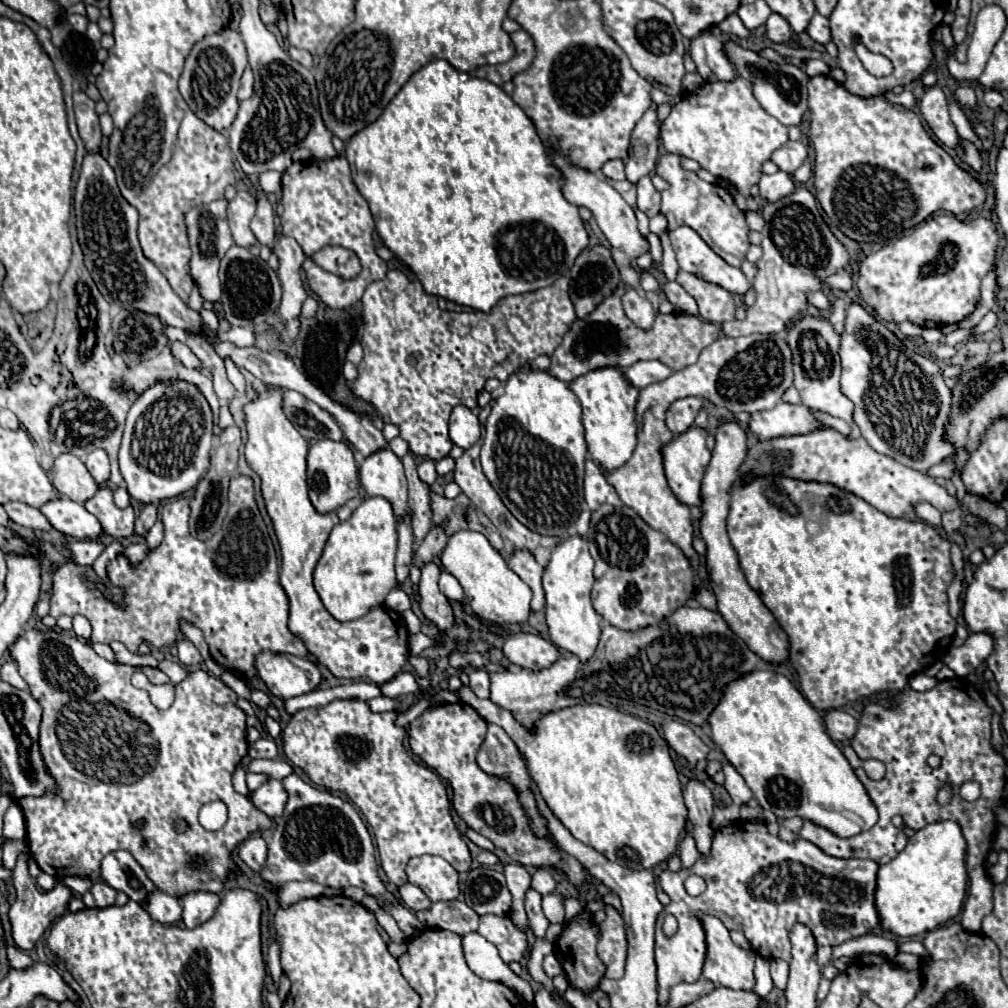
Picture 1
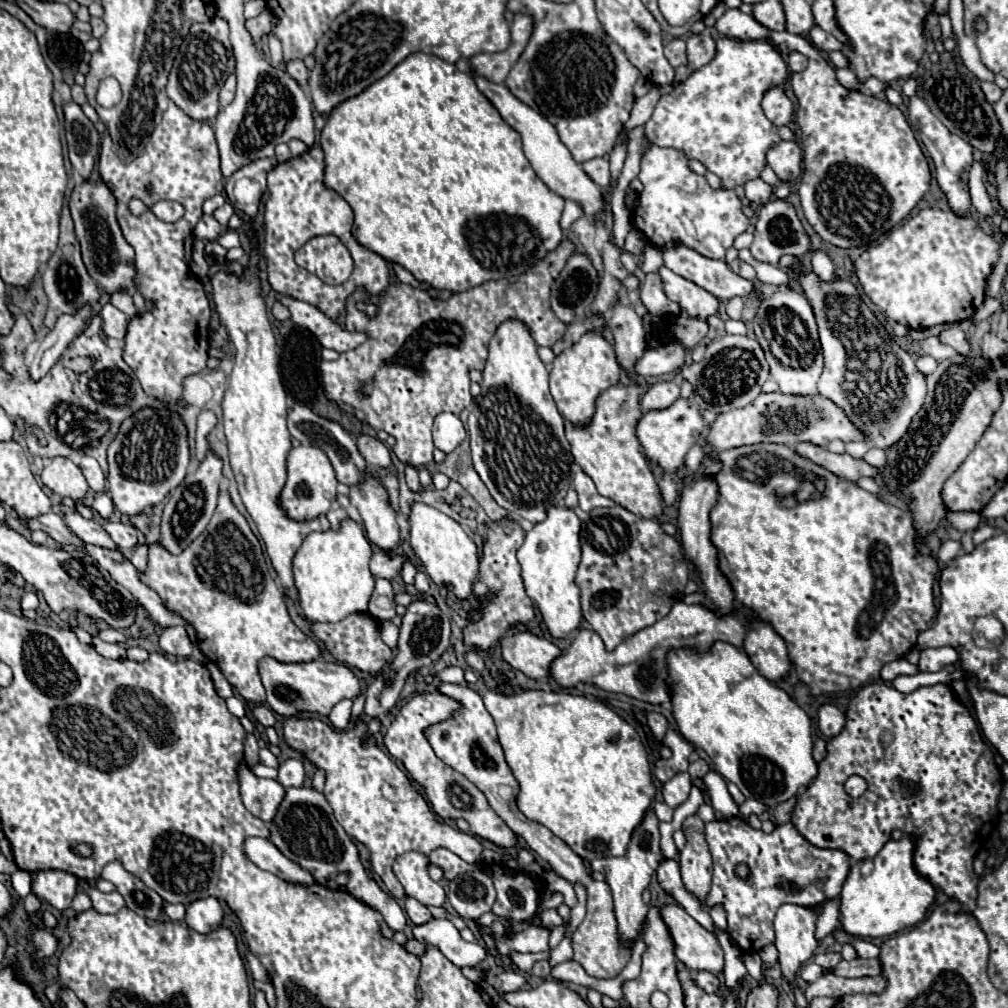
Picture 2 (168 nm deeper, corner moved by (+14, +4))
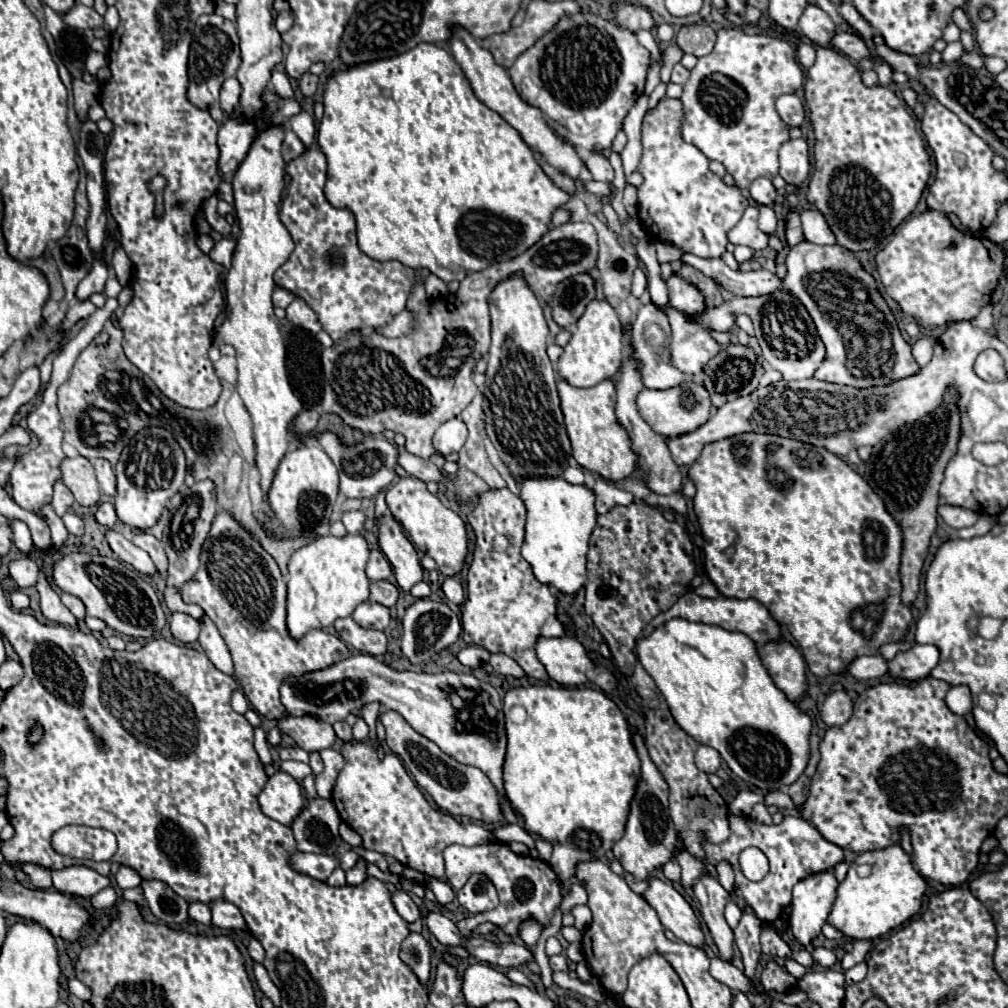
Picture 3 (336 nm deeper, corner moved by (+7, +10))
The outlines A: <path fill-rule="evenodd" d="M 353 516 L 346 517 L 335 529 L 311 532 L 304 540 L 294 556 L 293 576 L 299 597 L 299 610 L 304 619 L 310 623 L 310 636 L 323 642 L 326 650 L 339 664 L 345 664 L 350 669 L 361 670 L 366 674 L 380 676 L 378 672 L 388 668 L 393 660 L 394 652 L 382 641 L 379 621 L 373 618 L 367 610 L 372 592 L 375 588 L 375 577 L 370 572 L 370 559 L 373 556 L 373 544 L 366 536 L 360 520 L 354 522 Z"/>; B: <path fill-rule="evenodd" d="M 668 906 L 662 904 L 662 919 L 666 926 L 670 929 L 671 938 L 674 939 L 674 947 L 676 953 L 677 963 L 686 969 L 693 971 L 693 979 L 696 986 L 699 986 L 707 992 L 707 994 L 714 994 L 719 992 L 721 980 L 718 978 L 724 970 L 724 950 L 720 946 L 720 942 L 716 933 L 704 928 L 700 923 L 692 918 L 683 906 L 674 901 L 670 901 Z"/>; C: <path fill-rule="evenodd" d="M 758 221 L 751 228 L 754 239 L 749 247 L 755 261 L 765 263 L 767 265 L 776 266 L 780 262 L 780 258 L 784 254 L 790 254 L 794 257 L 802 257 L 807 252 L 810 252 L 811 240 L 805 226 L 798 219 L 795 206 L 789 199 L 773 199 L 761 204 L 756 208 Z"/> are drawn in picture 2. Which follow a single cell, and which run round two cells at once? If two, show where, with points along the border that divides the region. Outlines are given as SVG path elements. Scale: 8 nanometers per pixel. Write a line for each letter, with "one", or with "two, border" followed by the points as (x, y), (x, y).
A: two, border (366, 612), (355, 611), (335, 622), (312, 621), (310, 623)
B: two, border (693, 973), (698, 970), (705, 970), (718, 976)
C: one

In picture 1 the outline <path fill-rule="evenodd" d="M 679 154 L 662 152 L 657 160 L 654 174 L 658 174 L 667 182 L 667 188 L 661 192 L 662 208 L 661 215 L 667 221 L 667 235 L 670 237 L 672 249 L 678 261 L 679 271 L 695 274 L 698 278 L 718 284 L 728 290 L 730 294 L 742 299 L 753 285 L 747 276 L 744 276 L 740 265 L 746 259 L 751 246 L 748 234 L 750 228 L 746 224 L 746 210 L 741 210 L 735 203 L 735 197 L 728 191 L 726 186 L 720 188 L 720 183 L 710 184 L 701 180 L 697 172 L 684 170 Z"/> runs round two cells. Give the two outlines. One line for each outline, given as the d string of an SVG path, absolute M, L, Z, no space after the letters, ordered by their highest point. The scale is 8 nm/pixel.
M662 152L657 160L654 174L658 174L667 182L667 188L661 192L662 208L661 215L664 215L667 221L667 231L675 230L680 226L689 226L692 230L696 231L698 236L720 256L730 266L740 267L742 261L746 259L751 246L748 234L750 228L746 224L746 210L741 210L735 203L735 197L728 191L726 186L720 188L720 183L710 184L705 180L701 180L697 172L684 170L682 167L679 154Z
M680 226L675 230L667 231L668 237L671 240L672 249L678 261L679 271L695 274L698 278L711 282L711 284L718 284L722 288L728 290L730 294L742 299L748 291L753 289L753 285L747 276L744 276L740 267L730 266L723 258L720 258L700 236L697 232L692 230L689 226Z

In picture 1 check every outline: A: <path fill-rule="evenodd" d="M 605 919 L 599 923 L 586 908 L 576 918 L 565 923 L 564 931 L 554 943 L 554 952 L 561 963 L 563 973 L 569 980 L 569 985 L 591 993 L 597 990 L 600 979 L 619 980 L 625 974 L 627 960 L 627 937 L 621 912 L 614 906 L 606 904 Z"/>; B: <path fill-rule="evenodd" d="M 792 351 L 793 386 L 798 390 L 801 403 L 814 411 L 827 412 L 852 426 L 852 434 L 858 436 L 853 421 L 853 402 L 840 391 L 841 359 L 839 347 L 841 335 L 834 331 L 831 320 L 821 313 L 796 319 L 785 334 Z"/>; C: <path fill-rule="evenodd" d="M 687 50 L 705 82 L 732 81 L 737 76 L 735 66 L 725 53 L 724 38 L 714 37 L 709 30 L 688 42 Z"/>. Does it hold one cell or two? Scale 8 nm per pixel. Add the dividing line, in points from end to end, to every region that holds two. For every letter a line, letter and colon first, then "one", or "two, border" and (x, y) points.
A: two, border (596, 921), (594, 924), (597, 927), (598, 936), (595, 951), (605, 968), (604, 977)
B: one
C: one

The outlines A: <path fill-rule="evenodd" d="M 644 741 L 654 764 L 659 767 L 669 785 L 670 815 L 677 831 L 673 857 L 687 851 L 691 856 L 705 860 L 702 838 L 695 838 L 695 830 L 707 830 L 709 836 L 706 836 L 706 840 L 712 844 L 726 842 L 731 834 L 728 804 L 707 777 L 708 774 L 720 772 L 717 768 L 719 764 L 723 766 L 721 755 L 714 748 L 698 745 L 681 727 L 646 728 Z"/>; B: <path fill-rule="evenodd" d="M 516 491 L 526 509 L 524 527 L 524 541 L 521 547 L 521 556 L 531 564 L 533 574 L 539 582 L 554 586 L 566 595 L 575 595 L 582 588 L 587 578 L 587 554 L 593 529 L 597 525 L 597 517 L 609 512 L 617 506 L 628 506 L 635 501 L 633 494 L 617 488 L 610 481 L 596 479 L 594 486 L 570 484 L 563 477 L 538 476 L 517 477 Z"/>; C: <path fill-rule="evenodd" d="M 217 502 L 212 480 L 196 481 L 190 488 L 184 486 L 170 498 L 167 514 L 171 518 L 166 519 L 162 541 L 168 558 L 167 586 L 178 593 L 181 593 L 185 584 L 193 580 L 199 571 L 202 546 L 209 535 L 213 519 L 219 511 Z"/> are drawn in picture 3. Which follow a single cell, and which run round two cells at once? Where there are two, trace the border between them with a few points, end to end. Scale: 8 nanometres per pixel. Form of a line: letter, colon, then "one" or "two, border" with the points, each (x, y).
A: two, border (698, 745), (693, 760), (695, 765), (707, 774)
B: two, border (592, 488), (594, 496), (593, 507), (598, 514)
C: one

